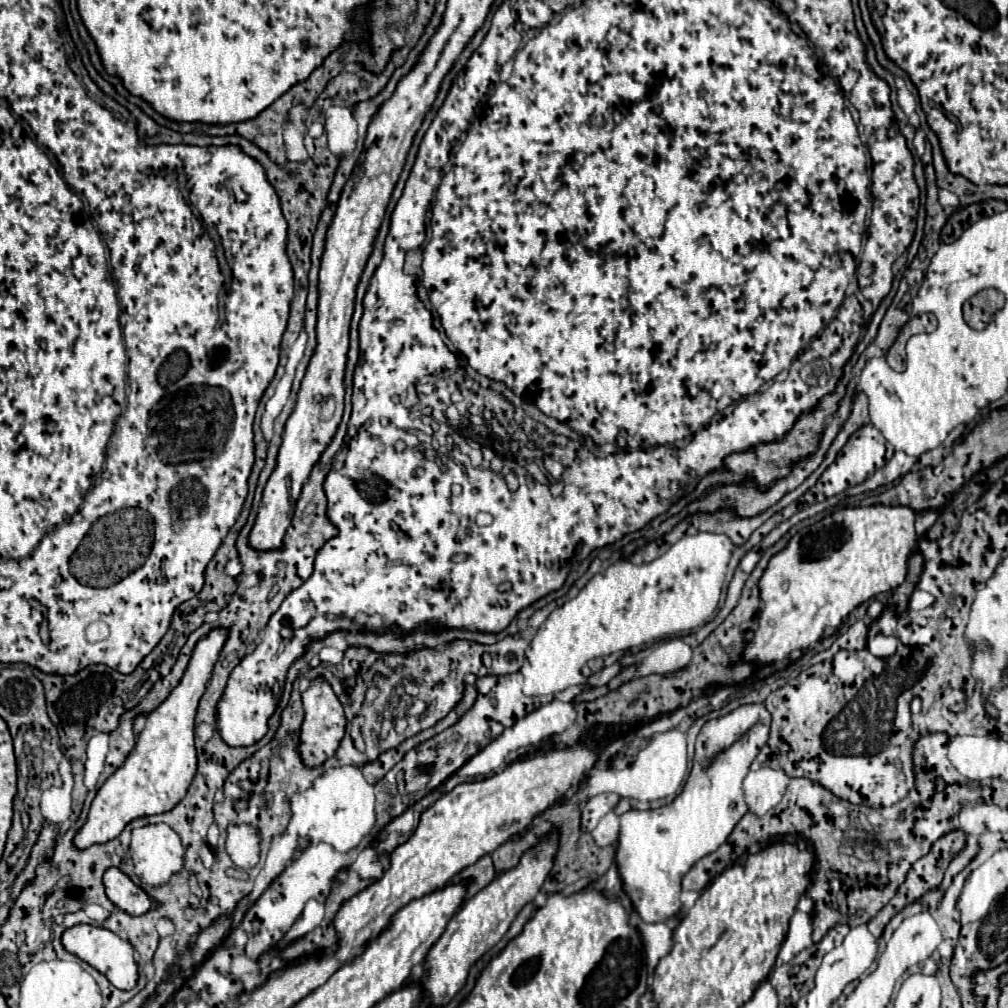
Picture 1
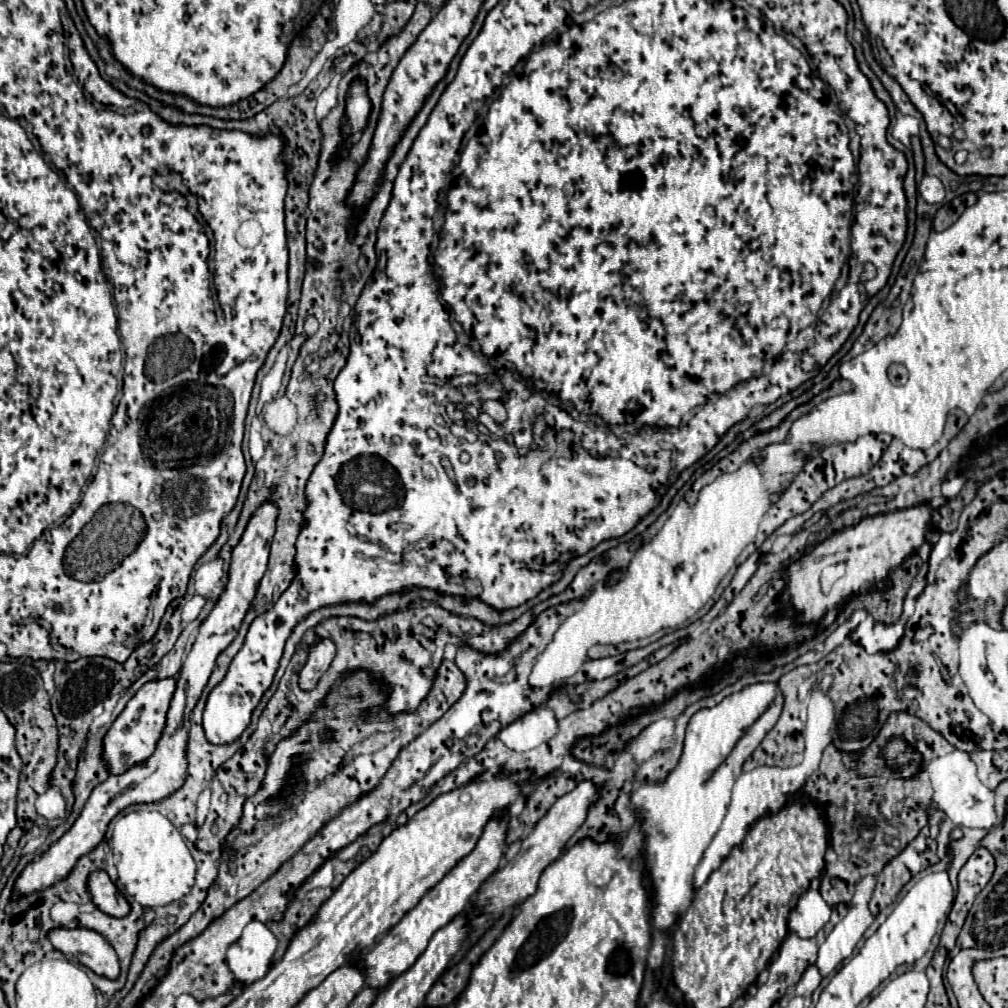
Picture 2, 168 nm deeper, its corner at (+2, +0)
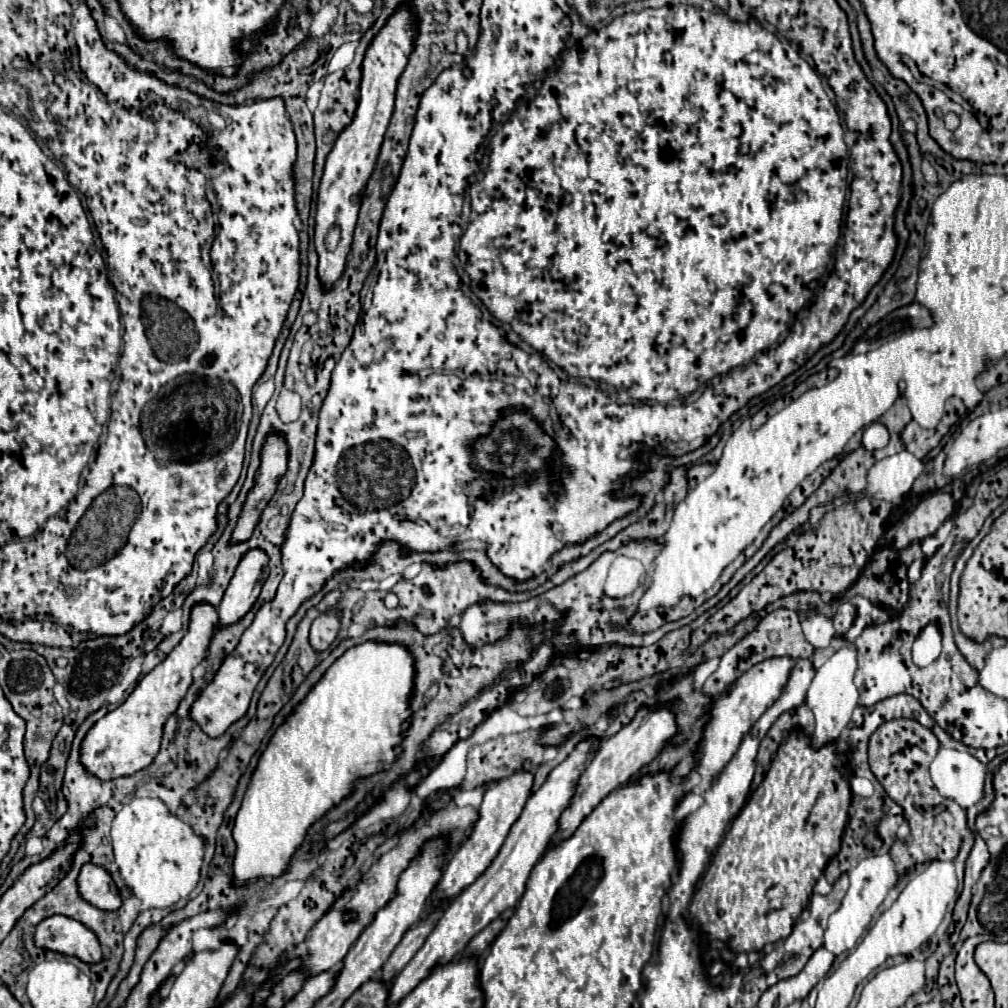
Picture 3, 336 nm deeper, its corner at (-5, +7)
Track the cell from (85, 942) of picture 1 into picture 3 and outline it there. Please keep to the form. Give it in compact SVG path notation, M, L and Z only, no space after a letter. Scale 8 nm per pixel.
M54 915L36 927L34 941L38 947L78 957L84 963L100 963L104 959L98 937L80 921Z

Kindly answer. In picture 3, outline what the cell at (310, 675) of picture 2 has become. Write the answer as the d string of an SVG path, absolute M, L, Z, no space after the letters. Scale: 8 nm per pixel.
M326 611L320 617L316 617L310 629L310 645L314 647L314 651L318 653L326 651L336 641L338 629L340 629L340 621L336 611Z

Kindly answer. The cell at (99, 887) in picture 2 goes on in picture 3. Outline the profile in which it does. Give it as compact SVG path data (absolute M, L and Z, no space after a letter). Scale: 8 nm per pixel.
M86 863L78 875L78 889L82 897L104 911L116 911L122 905L120 893L116 883L112 881L110 873L94 863Z

